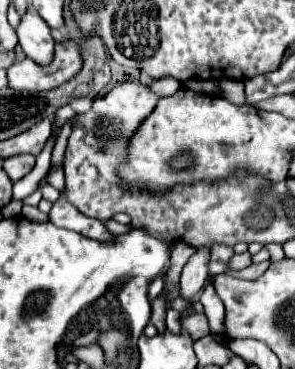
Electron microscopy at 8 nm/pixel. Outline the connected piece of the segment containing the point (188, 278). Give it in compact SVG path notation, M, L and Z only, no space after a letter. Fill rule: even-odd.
M198 248L198 252L186 262L182 276L180 276L180 296L190 304L192 298L202 292L206 280L208 280L208 272L206 272L206 260L208 260L208 252L206 248Z

